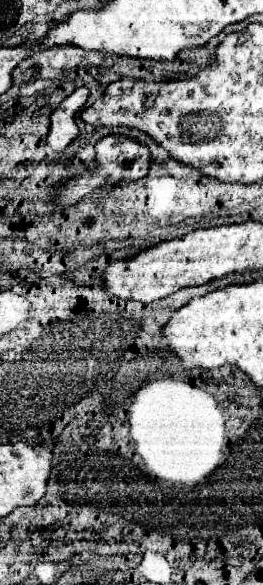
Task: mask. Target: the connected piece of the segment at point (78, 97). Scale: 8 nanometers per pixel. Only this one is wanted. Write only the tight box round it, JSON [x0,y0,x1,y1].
[48,86,90,152]

